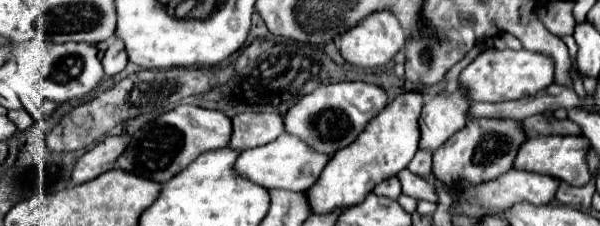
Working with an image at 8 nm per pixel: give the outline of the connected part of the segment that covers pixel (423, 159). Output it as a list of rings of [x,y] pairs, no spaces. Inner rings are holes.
[[[419,149],[413,157],[413,161],[409,163],[409,171],[423,177],[423,175],[429,175],[431,171],[431,155],[433,151],[431,149]]]

